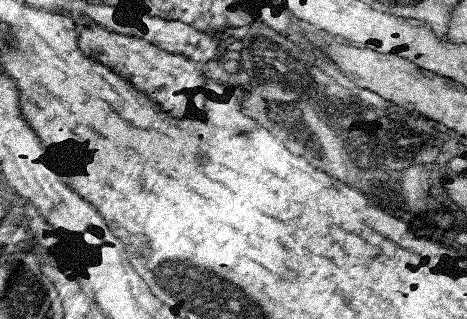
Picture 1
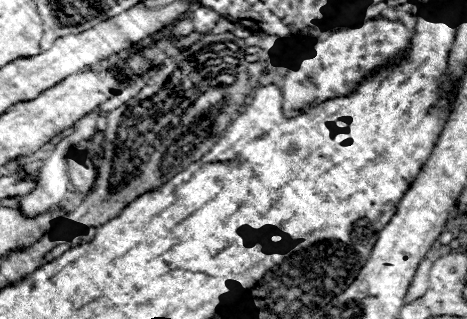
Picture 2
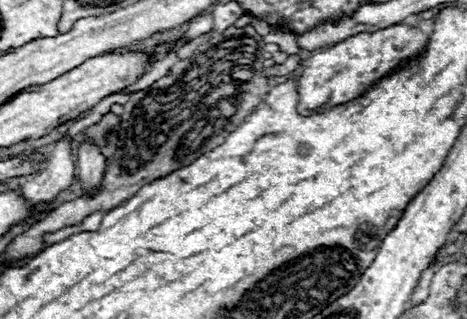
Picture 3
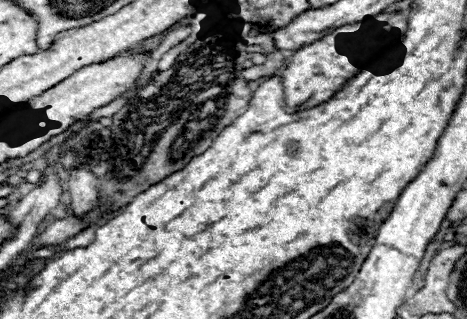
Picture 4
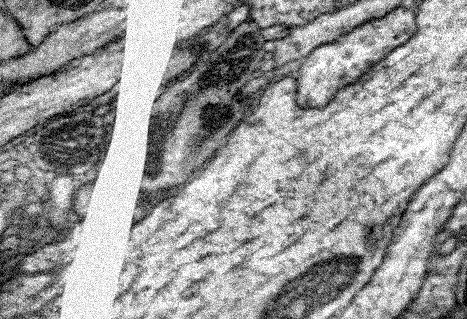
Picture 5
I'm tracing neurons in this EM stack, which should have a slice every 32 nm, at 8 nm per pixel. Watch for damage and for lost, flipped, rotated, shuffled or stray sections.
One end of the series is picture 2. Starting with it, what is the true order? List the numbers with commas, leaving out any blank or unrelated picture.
2, 3, 4, 1, 5

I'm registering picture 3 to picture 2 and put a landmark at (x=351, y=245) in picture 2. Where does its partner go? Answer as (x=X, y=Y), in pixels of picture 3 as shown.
(x=355, y=250)

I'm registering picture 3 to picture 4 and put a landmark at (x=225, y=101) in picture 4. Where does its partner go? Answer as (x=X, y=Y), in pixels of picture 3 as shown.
(x=240, y=97)

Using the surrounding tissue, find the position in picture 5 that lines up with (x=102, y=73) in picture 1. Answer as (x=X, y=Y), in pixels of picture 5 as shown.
(x=396, y=60)

